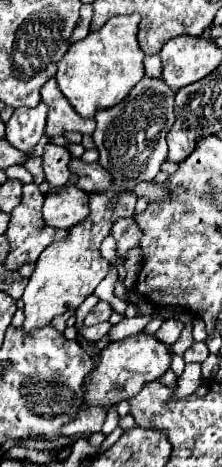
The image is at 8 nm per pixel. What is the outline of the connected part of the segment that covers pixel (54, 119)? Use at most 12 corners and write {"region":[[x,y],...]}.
{"region":[[54,78],[40,88],[46,136],[92,134],[94,120],[72,110]]}

